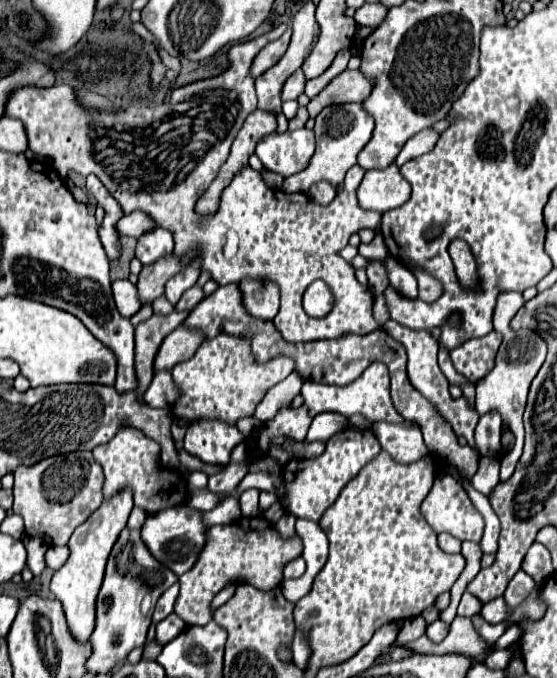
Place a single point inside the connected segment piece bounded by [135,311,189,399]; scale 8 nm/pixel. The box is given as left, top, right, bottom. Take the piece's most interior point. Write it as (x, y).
(149, 335)

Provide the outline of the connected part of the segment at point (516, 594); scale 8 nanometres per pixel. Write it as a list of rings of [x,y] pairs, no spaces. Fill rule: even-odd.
[[[519,571],[511,581],[509,581],[509,585],[507,585],[507,591],[505,591],[505,601],[507,601],[507,605],[509,607],[515,607],[515,605],[519,605],[531,591],[536,587],[536,582],[529,577],[529,575],[525,575],[523,571]]]

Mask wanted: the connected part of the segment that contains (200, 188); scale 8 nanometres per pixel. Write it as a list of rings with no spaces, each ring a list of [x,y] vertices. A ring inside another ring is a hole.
[[[279,25],[273,31],[243,43],[235,43],[229,49],[231,67],[211,79],[197,81],[185,87],[179,87],[171,93],[169,103],[155,103],[151,99],[133,99],[121,105],[117,115],[109,115],[109,111],[85,111],[81,103],[77,103],[77,95],[73,95],[73,87],[69,85],[53,85],[49,89],[39,87],[23,87],[13,91],[7,101],[5,115],[17,117],[25,123],[27,137],[29,137],[29,151],[41,157],[49,157],[55,161],[57,173],[65,179],[67,169],[75,169],[81,175],[97,175],[107,191],[119,201],[125,215],[135,209],[147,211],[161,227],[173,231],[175,239],[175,255],[185,255],[189,249],[197,249],[197,255],[203,257],[203,271],[209,271],[211,277],[221,285],[239,283],[245,277],[257,279],[271,279],[281,287],[281,309],[275,317],[275,327],[283,335],[285,341],[299,343],[299,341],[319,341],[319,339],[337,339],[345,333],[365,335],[377,329],[377,321],[373,319],[373,293],[359,285],[355,279],[355,269],[339,257],[339,251],[349,243],[353,233],[359,233],[365,227],[379,229],[381,215],[375,211],[363,211],[357,203],[357,187],[365,175],[365,169],[353,165],[345,175],[343,191],[327,205],[319,207],[309,201],[303,193],[287,195],[281,189],[271,189],[263,183],[261,175],[253,169],[243,169],[237,177],[233,177],[231,185],[221,195],[219,211],[211,217],[201,219],[193,207],[203,191],[211,185],[215,173],[225,163],[229,155],[231,141],[235,139],[237,131],[241,129],[243,121],[257,109],[257,95],[255,95],[255,79],[251,77],[249,69],[255,55],[271,41],[279,39],[287,25]],[[181,169],[193,169],[181,181]],[[313,281],[325,281],[331,291],[335,293],[335,307],[323,319],[313,319],[303,311],[301,299],[305,289]]]

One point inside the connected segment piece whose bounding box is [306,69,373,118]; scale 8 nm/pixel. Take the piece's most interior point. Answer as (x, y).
(351, 86)

